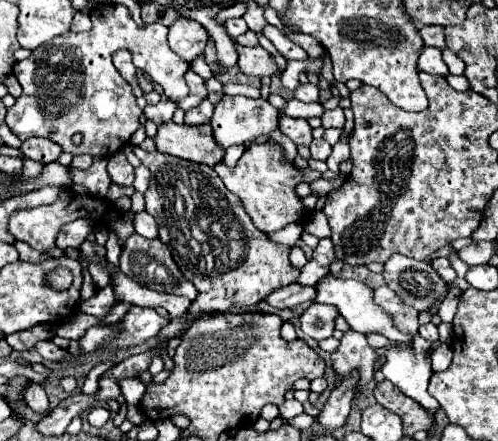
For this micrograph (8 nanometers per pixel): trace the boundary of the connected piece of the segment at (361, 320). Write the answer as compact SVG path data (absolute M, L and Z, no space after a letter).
M323 276L323 278L315 284L315 288L317 288L317 298L315 298L315 302L335 306L335 308L341 312L341 316L349 322L349 326L351 326L353 330L365 332L365 334L377 332L377 334L387 336L387 338L393 340L393 342L405 342L405 344L411 346L411 338L409 338L407 334L399 332L399 330L393 326L391 318L389 318L379 306L373 304L373 290L371 290L369 286L365 286L365 284L357 282L357 280L343 280L343 278L335 278L335 276Z

